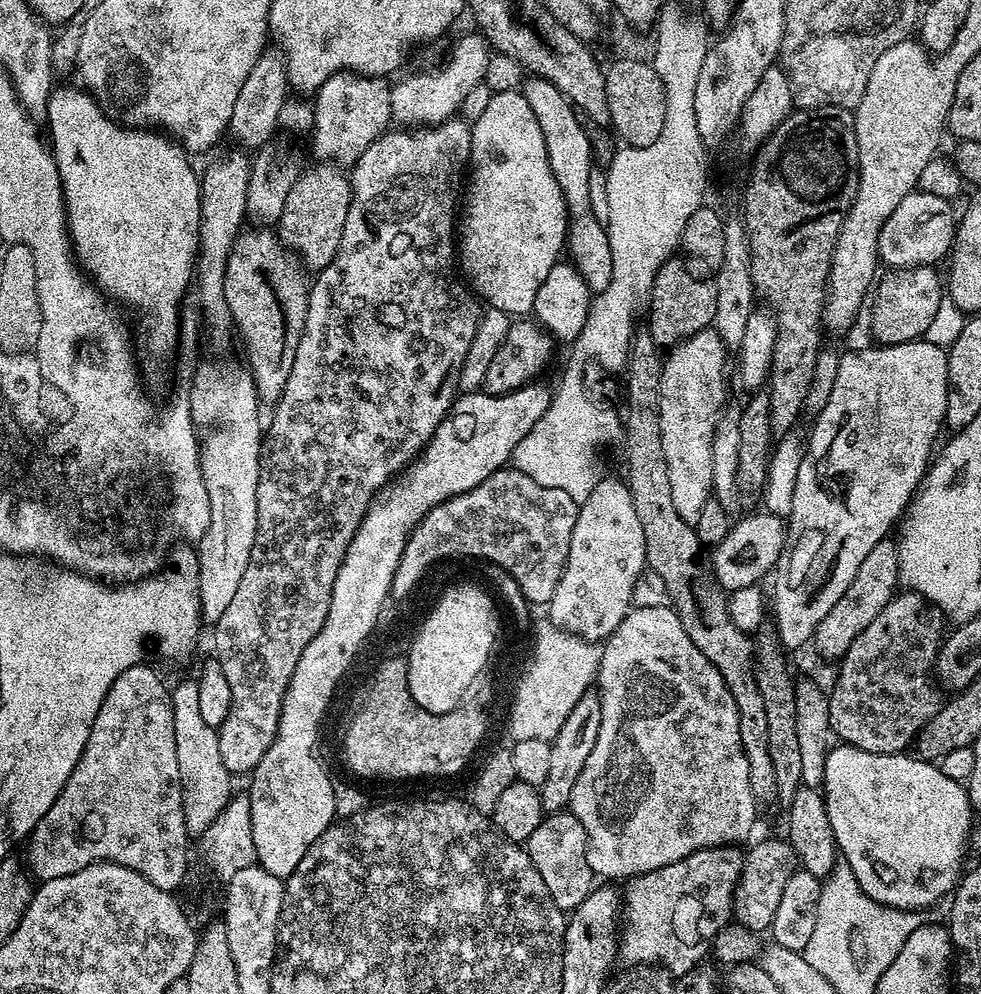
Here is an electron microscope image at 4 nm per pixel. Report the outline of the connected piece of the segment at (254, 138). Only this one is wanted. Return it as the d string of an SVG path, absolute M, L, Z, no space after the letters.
M266 50L254 62L254 70L250 70L246 82L234 102L234 114L230 114L228 132L237 140L244 150L259 150L273 139L272 135L280 128L279 115L284 101L289 99L288 71L284 65L284 57L279 51Z

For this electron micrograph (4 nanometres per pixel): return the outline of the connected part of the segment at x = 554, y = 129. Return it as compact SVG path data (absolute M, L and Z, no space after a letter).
M527 77L520 86L520 91L530 105L534 118L541 127L542 138L546 143L547 162L551 173L563 191L564 202L568 212L568 237L566 252L576 270L586 282L589 291L598 293L610 286L613 273L613 258L611 257L608 231L605 225L596 218L592 208L592 168L594 169L591 144L582 131L582 126L576 123L572 104L561 94L553 83L540 77Z

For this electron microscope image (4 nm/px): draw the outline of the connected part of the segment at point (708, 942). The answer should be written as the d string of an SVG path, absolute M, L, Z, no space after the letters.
M723 844L717 848L703 848L694 854L686 854L678 862L670 862L670 866L662 866L658 870L650 870L641 876L631 877L622 888L622 927L618 932L618 956L628 966L659 966L665 972L671 972L673 977L685 976L693 968L701 967L703 956L707 957L712 951L712 939L733 919L732 894L736 889L736 883L740 877L740 871L744 865L744 852L739 847Z

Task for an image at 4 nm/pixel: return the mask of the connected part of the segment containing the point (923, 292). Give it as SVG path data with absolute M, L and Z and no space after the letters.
M925 266L923 268L898 268L895 270L888 270L879 277L878 283L874 288L874 295L870 300L870 308L872 304L872 336L877 345L888 345L888 344L898 344L898 343L908 343L911 340L919 340L921 337L925 335L928 331L928 327L930 326L930 322L934 322L934 314L938 314L938 306L940 304L945 303L946 300L946 288L942 283L942 276L936 273L937 269L932 266Z

